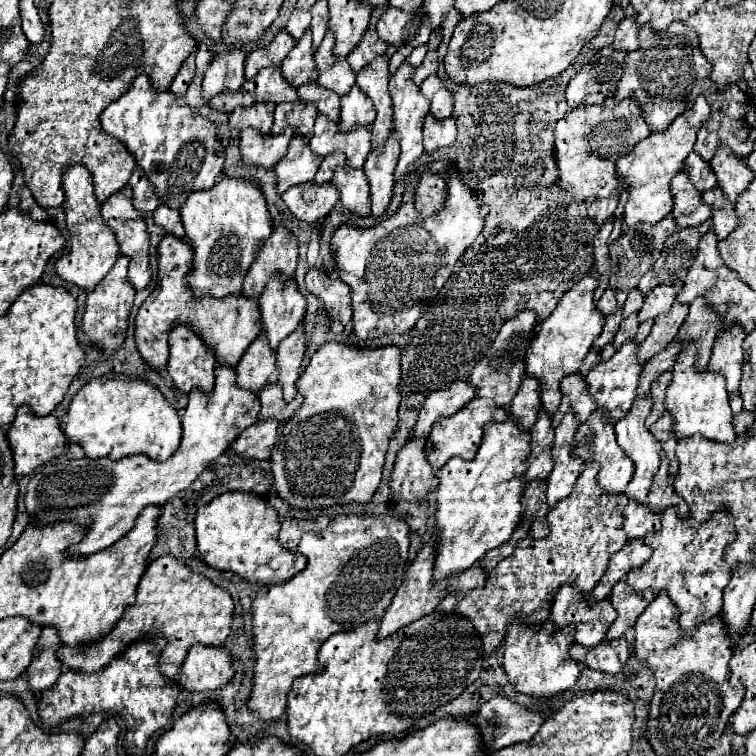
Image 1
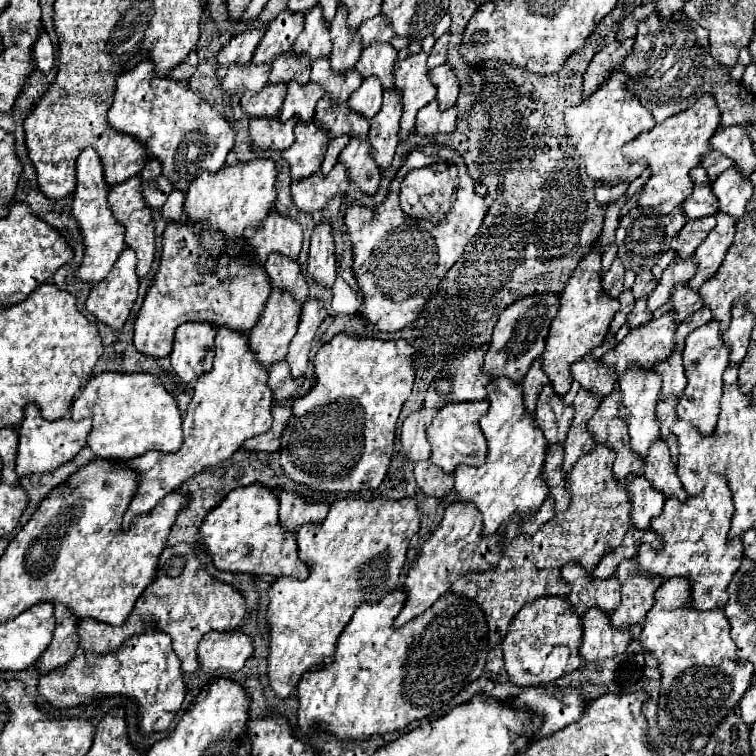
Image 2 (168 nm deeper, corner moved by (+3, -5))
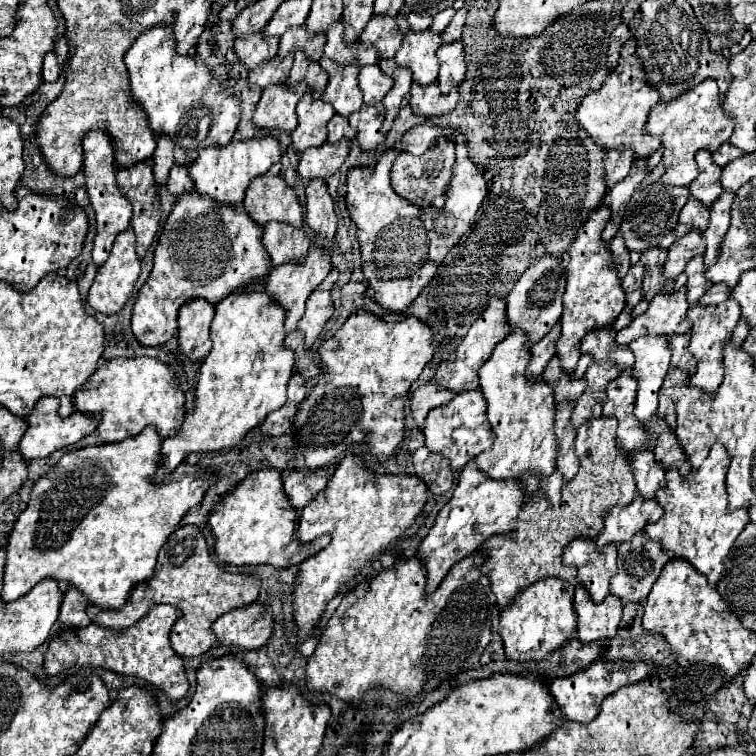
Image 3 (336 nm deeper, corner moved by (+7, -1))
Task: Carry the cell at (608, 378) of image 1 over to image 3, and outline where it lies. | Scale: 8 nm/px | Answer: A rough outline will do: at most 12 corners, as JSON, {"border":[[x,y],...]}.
{"border":[[685,287],[661,291],[615,337],[681,335],[691,329]]}

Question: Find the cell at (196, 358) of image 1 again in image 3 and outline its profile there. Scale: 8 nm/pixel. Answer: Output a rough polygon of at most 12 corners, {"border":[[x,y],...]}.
{"border":[[201,299],[179,309],[179,345],[193,361],[211,349],[215,307]]}

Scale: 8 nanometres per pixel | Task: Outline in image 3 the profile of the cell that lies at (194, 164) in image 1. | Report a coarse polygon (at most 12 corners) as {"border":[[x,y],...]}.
{"border":[[171,25],[125,53],[133,99],[177,143],[177,165],[223,147],[241,99]]}

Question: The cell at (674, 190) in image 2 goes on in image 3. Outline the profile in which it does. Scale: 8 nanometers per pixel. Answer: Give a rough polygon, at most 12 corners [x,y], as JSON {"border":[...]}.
{"border":[[715,79],[659,101],[647,131],[665,149],[661,177],[687,187],[695,153],[733,133]]}

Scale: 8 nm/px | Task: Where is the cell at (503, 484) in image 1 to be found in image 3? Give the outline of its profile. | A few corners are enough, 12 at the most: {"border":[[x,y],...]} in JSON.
{"border":[[515,329],[479,369],[493,479],[555,471],[555,397]]}

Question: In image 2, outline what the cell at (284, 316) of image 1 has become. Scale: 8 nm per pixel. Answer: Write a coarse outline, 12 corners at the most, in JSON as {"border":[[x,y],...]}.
{"border":[[271,253],[265,271],[271,289],[287,291],[297,303],[307,299],[299,263]]}

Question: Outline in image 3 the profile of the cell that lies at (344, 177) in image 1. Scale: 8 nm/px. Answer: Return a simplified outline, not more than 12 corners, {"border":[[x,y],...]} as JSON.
{"border":[[381,103],[363,105],[349,115],[367,153],[385,141]]}

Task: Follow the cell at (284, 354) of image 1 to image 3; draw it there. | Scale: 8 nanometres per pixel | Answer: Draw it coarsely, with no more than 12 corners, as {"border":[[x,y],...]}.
{"border":[[339,271],[309,295],[299,329],[311,347],[333,315],[331,289]]}

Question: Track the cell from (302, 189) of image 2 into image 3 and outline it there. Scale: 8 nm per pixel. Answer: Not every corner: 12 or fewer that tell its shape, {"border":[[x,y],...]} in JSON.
{"border":[[349,141],[307,149],[303,181],[329,179],[343,165]]}

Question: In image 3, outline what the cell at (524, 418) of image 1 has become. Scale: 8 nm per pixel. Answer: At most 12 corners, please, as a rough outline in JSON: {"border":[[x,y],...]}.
{"border":[[557,323],[537,345],[531,347],[529,377],[541,377],[555,355],[561,333]]}

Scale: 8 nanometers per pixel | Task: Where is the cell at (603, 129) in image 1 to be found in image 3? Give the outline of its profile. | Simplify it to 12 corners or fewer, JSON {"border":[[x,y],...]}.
{"border":[[637,41],[577,109],[605,149],[649,157],[661,141],[645,129],[659,91],[645,77]]}

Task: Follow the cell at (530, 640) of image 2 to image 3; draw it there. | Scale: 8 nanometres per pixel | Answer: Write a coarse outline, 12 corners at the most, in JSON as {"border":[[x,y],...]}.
{"border":[[541,579],[501,611],[513,661],[539,661],[575,635],[573,581]]}

